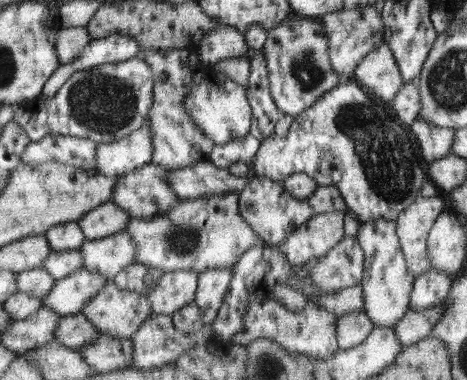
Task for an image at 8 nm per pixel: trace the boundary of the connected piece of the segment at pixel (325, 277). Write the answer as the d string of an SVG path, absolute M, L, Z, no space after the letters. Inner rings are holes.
M344 236L326 256L310 262L307 268L323 292L356 287L365 275L365 250L354 236Z

